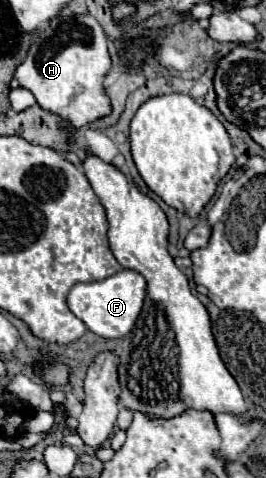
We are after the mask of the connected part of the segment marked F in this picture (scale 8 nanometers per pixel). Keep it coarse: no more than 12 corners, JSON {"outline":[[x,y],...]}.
{"outline":[[123,269],[77,283],[67,305],[105,339],[141,313],[145,277]]}

